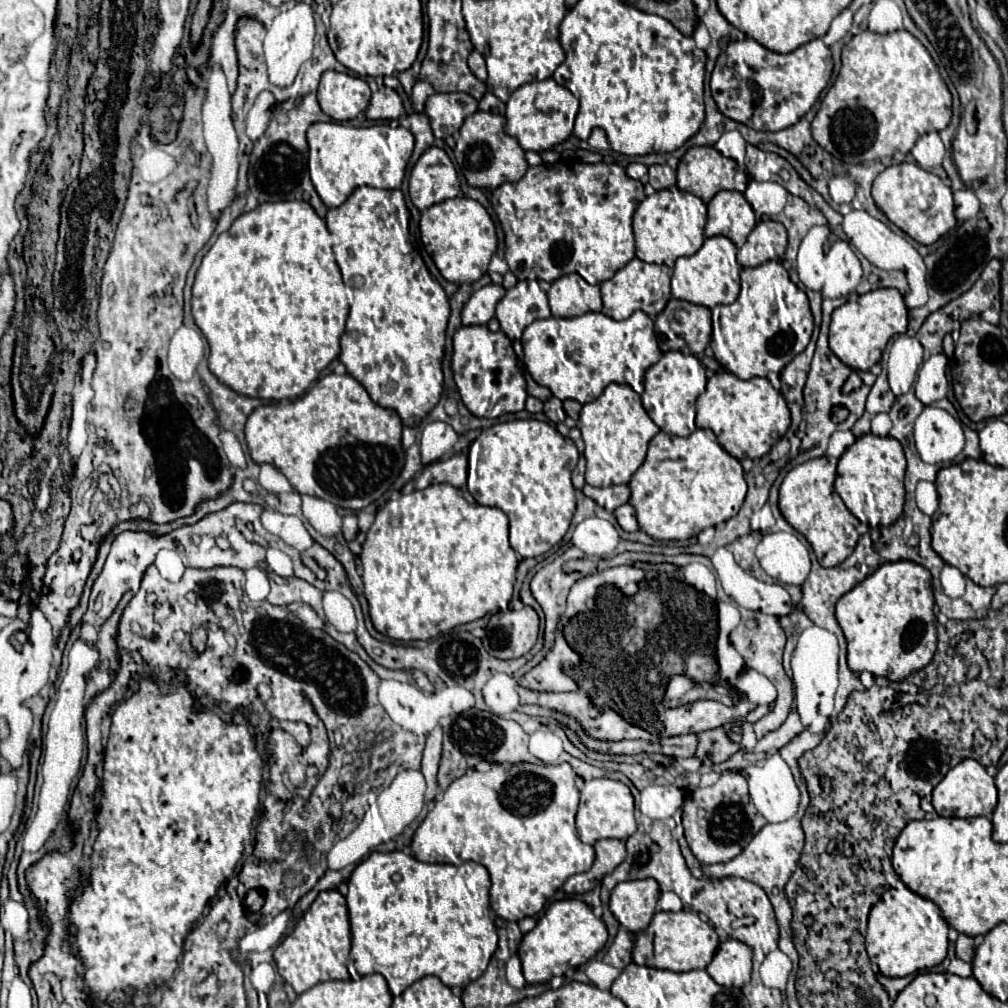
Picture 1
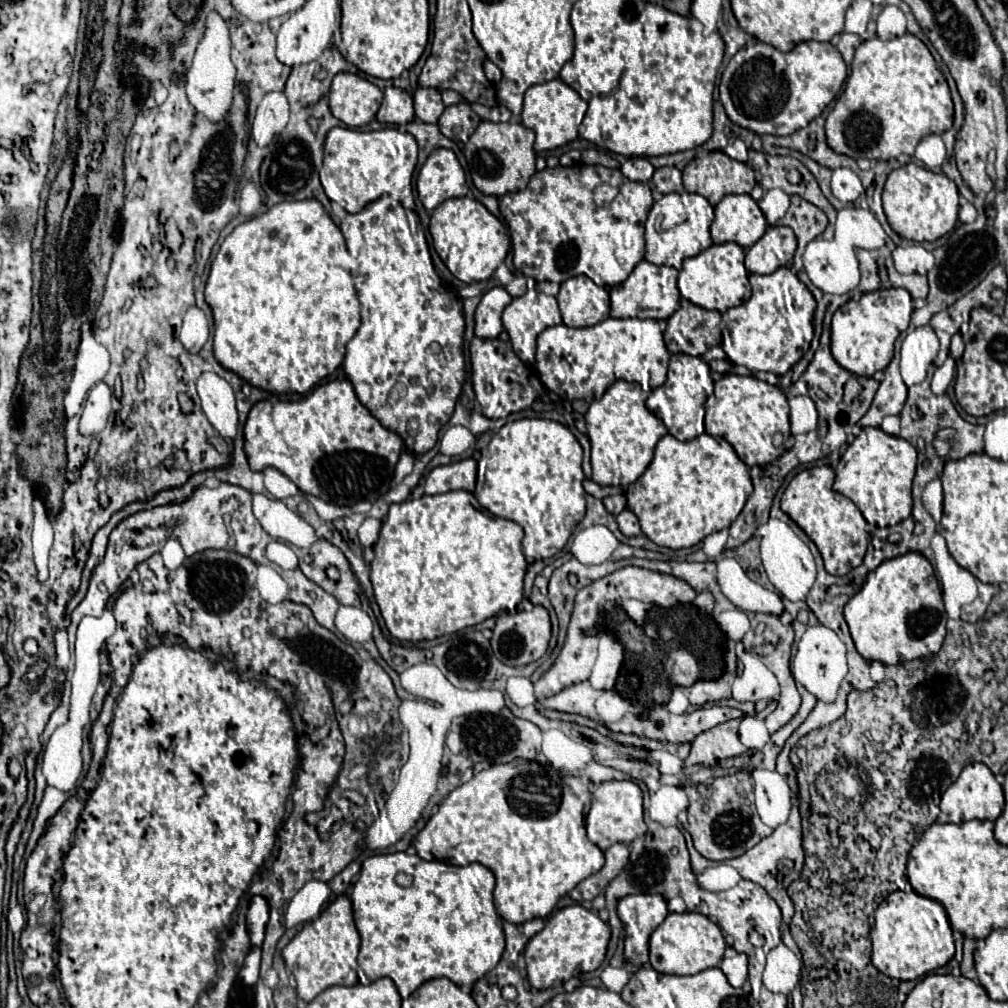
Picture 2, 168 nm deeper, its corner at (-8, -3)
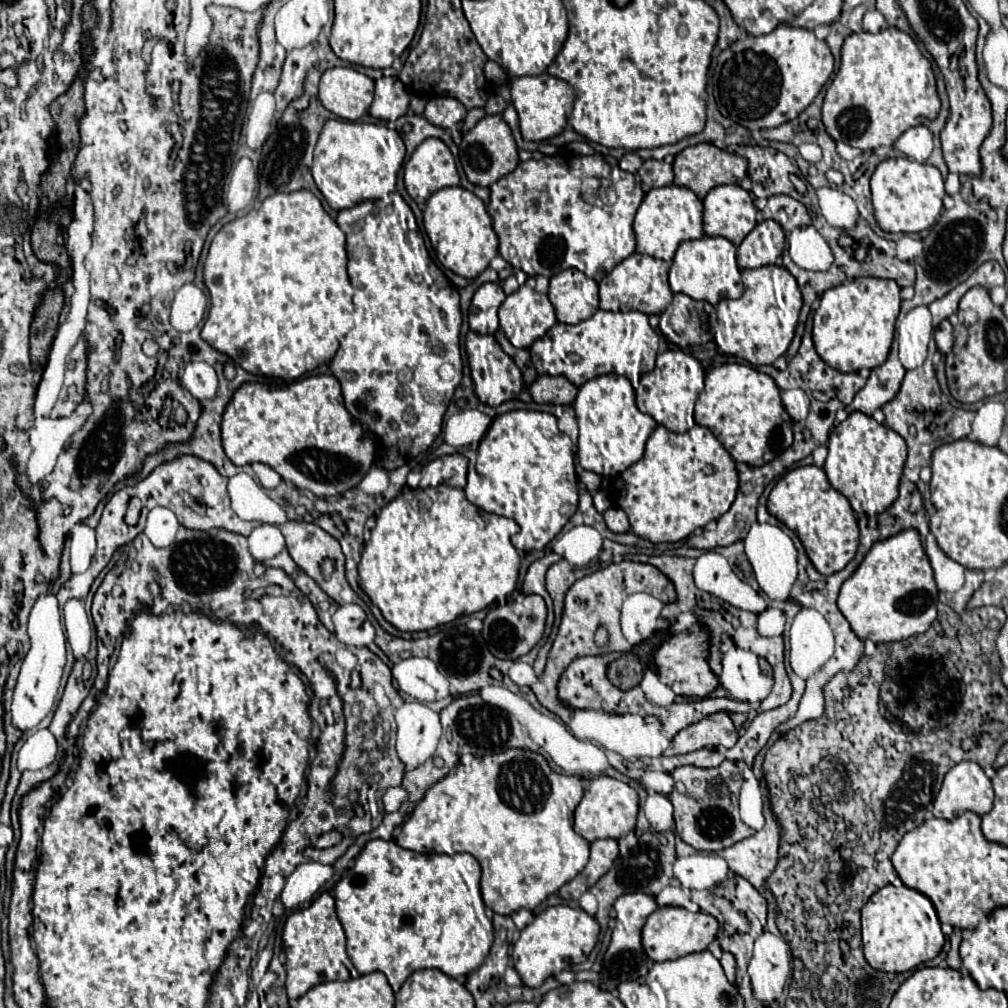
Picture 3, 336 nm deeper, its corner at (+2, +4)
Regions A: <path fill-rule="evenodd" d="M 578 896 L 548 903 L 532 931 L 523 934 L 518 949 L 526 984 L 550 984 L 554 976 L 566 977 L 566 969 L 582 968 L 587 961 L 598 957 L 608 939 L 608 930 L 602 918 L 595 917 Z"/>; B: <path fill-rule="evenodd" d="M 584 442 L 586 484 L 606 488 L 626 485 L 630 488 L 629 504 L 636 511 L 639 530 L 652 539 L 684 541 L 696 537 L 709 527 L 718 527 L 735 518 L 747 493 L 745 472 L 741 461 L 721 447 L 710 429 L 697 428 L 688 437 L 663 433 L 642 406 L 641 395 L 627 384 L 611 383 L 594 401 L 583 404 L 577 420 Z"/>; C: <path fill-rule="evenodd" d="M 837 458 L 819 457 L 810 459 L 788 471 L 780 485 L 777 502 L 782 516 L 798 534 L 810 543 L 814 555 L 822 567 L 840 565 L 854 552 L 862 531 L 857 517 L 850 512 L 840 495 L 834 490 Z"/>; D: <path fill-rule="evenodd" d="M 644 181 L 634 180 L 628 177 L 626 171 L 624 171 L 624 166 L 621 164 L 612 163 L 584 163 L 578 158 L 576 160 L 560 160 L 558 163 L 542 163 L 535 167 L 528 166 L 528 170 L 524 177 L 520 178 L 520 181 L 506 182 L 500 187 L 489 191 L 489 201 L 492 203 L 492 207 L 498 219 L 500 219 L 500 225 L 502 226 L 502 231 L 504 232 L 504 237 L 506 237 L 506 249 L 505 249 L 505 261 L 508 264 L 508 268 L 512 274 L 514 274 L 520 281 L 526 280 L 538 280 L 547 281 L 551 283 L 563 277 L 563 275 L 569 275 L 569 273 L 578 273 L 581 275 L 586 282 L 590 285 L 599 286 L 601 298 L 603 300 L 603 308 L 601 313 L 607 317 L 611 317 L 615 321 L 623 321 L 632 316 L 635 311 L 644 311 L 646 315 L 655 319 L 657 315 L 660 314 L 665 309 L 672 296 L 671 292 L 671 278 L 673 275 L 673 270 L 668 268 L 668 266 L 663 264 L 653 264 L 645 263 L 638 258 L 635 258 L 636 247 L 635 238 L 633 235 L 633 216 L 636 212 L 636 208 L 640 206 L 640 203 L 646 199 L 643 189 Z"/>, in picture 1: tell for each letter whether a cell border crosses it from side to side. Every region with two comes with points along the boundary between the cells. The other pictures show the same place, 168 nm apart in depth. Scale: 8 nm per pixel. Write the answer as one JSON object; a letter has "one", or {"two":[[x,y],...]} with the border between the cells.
{"A":"one","B":{"two":[[660,430],[647,443],[645,457],[629,478],[628,483]]},"C":"one","D":{"two":[[634,258],[626,262],[599,286]]}}

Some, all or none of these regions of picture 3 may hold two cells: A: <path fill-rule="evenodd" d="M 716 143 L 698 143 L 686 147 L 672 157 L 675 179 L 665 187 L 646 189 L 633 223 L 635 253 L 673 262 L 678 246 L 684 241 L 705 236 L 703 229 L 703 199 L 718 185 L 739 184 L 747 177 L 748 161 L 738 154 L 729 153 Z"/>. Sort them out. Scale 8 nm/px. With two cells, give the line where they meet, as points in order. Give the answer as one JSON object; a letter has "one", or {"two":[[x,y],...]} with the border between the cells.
{"A":{"two":[[673,184],[686,186],[702,200]]}}

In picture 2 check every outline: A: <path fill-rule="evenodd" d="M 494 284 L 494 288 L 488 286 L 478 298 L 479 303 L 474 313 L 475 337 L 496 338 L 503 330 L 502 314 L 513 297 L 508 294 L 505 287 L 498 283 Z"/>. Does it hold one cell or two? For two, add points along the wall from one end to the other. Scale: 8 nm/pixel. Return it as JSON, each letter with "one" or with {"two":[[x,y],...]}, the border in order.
{"A":"one"}

